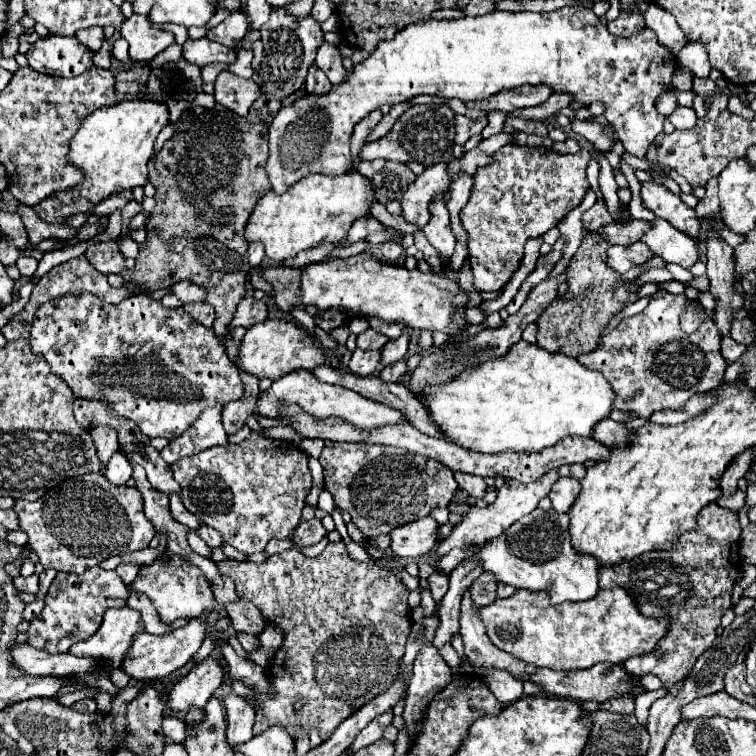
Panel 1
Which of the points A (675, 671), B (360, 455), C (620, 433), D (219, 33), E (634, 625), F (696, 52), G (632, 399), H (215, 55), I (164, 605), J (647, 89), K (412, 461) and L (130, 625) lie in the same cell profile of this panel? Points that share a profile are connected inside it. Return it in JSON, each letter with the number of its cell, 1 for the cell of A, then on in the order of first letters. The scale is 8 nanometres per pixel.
{"A":1,"B":2,"C":3,"D":4,"E":5,"F":6,"G":7,"H":8,"I":9,"J":10,"K":2,"L":11}

